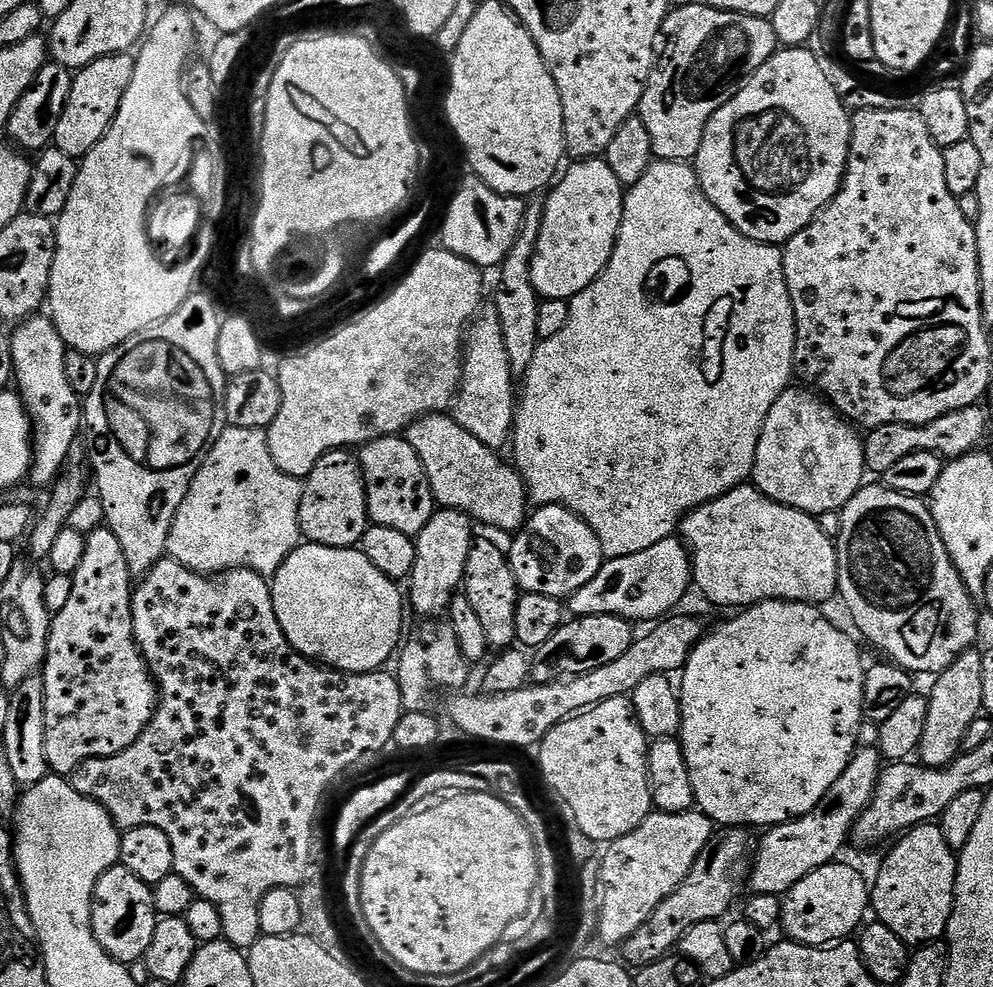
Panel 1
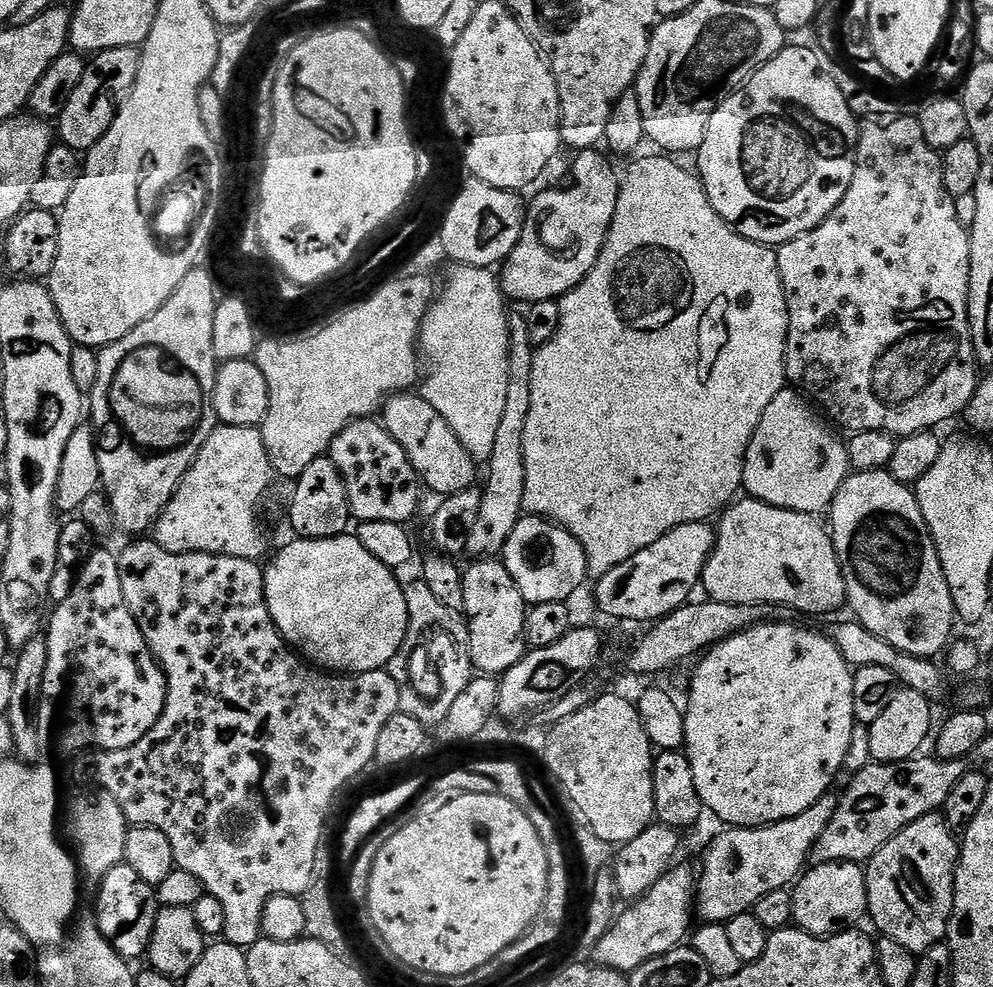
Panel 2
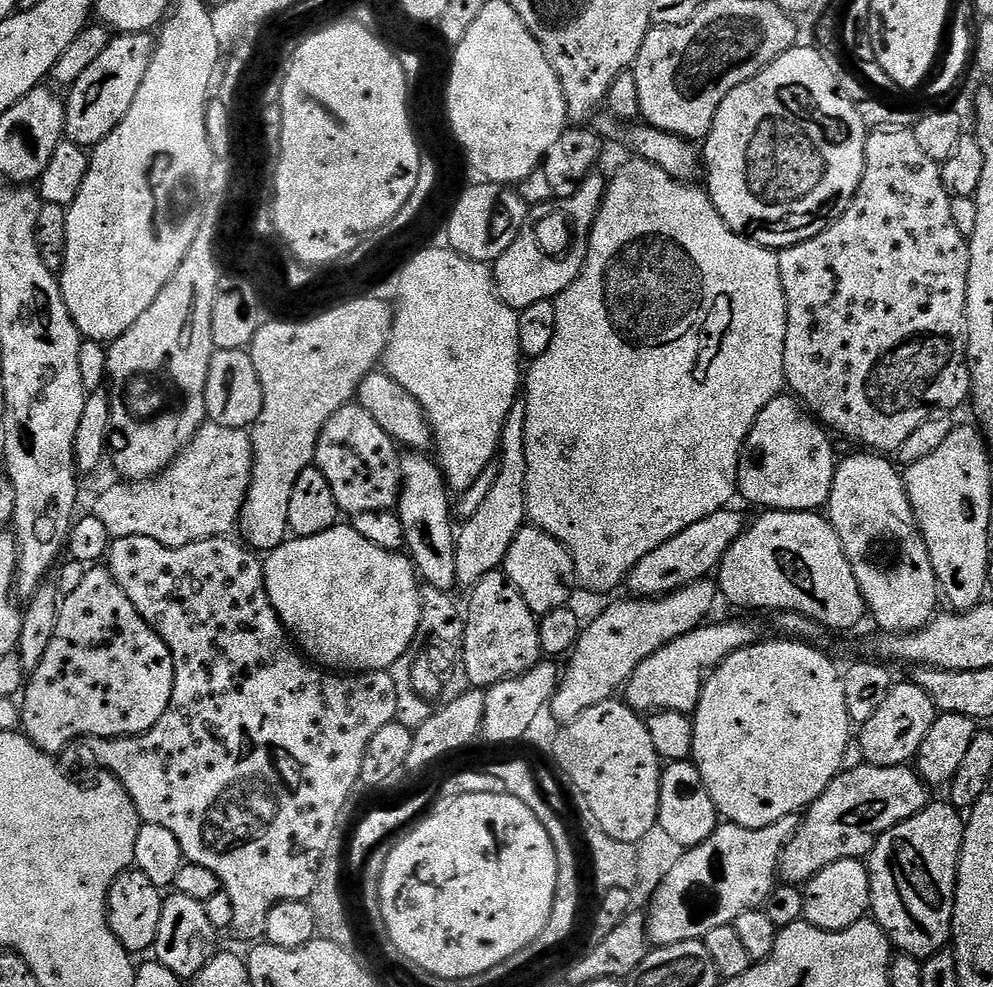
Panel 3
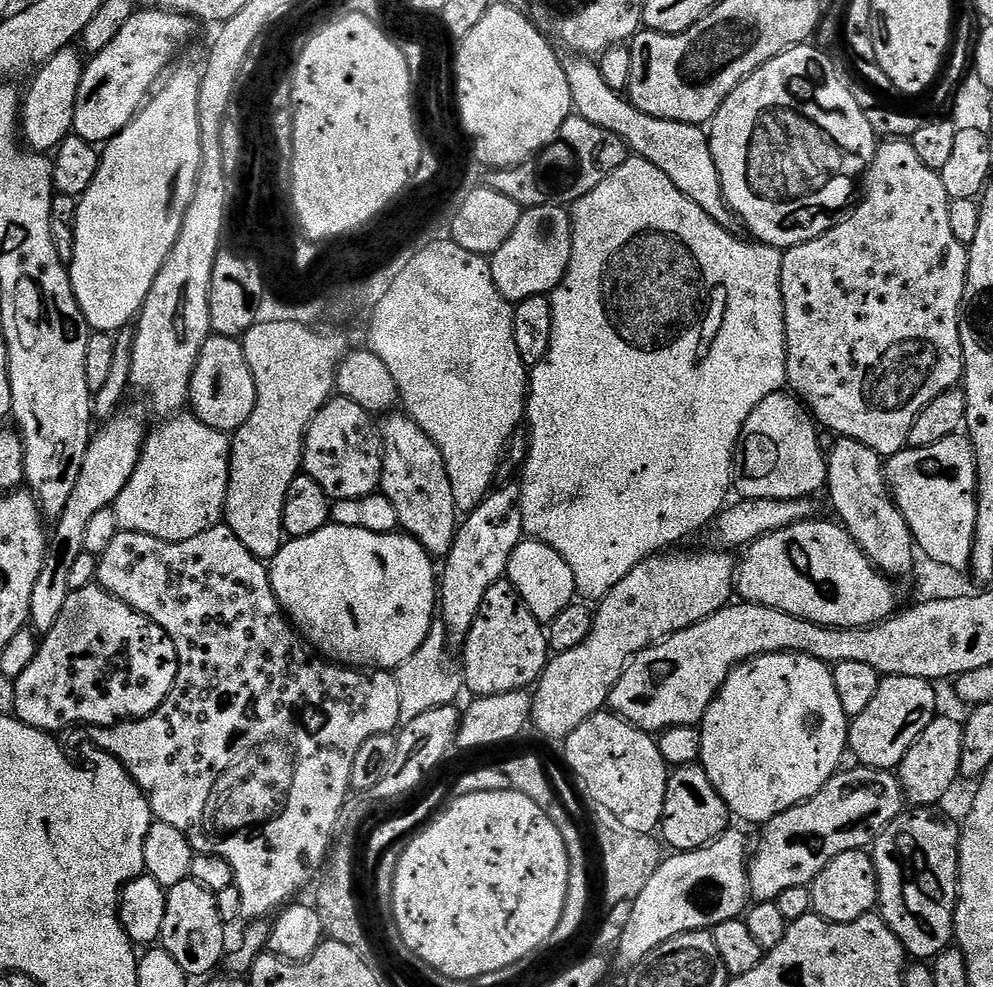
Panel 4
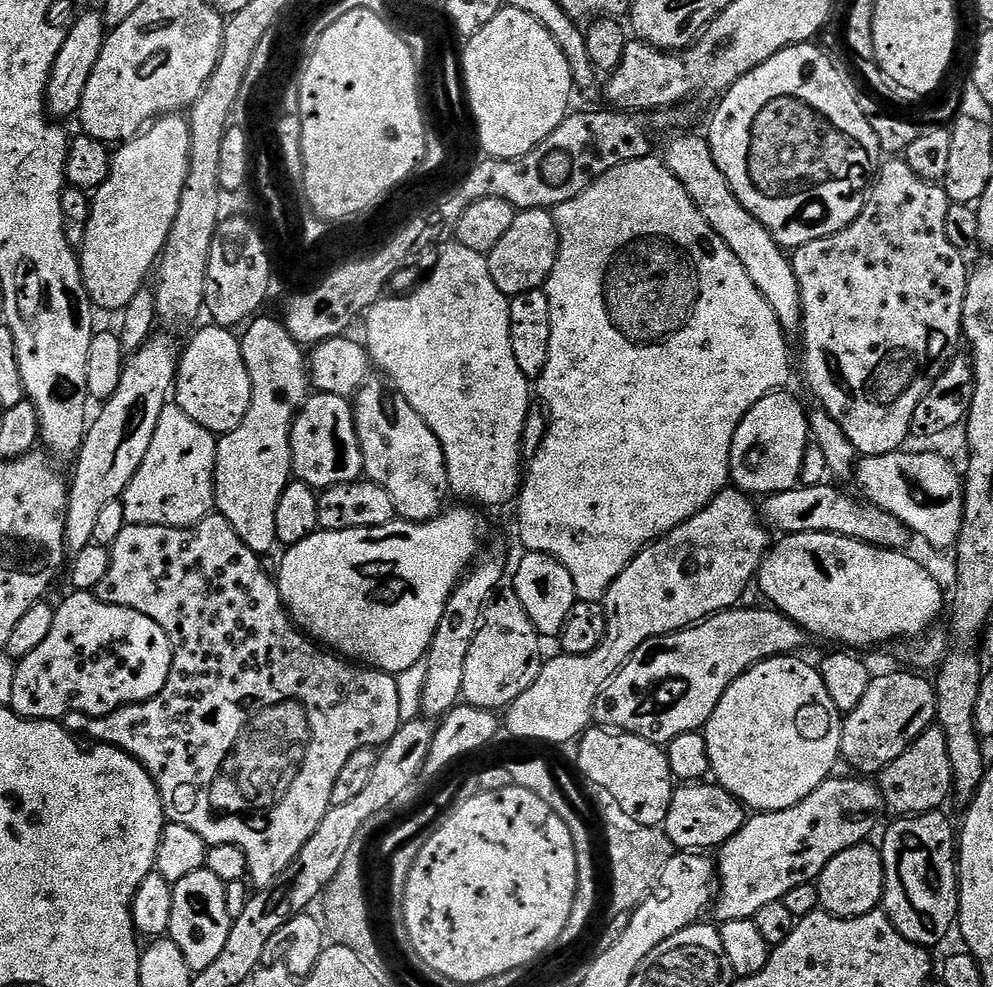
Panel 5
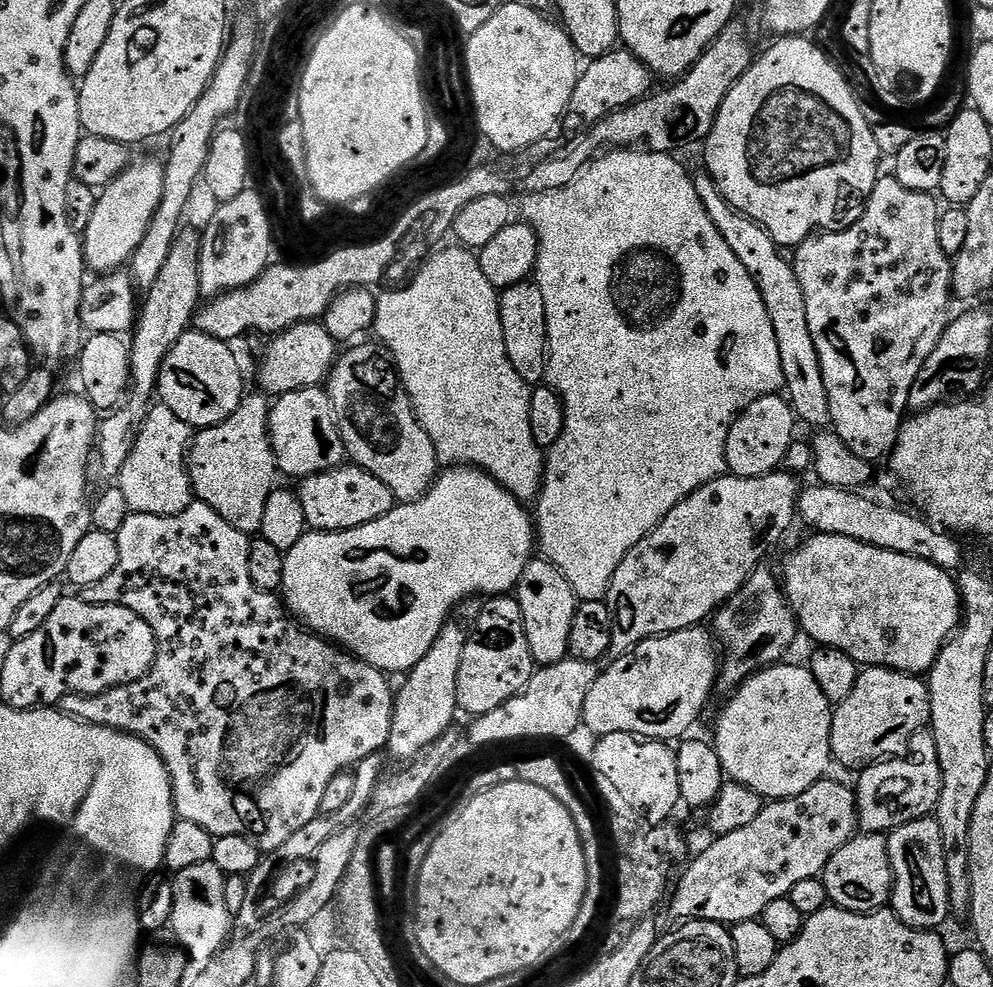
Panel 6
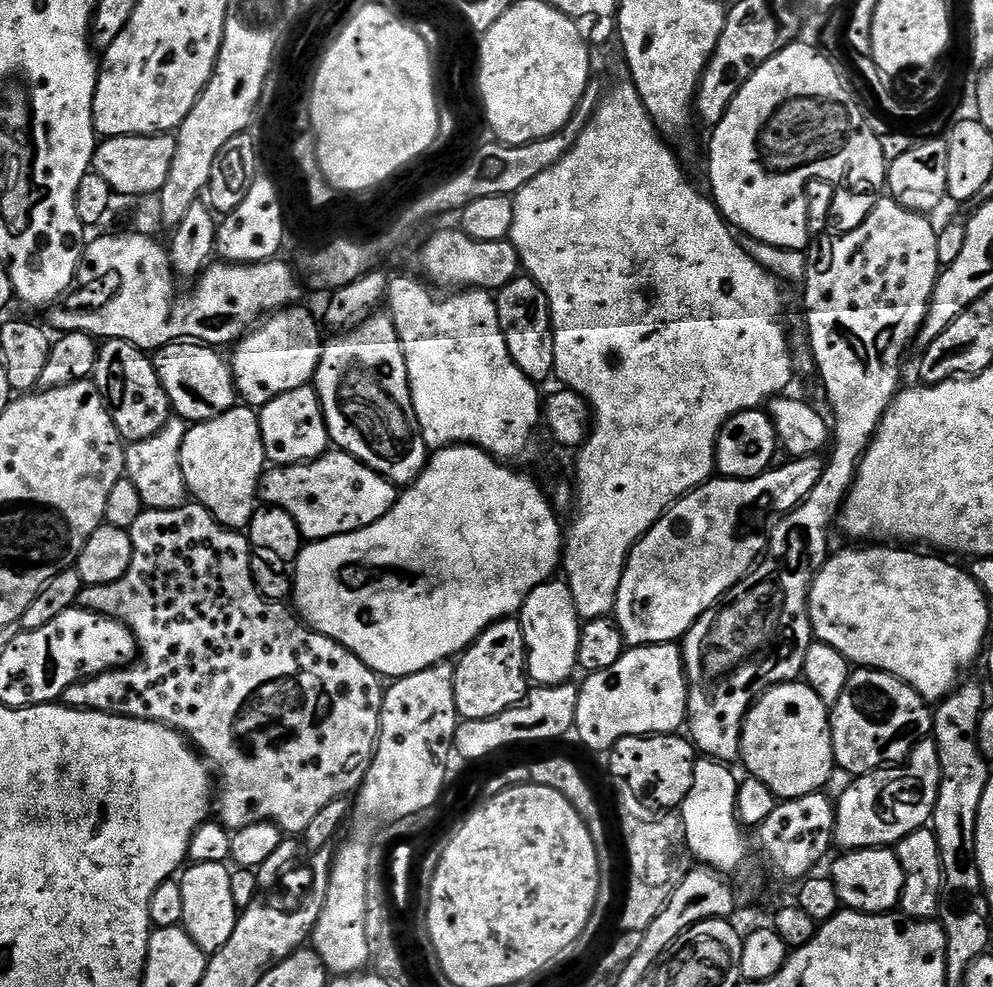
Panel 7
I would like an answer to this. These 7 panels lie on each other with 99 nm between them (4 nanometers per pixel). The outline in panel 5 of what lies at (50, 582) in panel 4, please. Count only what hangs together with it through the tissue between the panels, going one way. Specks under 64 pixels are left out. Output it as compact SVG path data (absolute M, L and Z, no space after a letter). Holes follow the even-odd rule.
M153 336L135 352L127 357L122 370L122 378L118 382L118 390L110 399L103 401L100 413L87 425L84 434L84 445L74 461L76 473L68 484L68 508L66 510L66 530L64 531L64 551L69 557L82 554L86 546L93 544L94 525L109 502L121 499L130 486L134 474L138 474L138 466L142 466L142 458L146 458L146 450L150 450L150 441L154 438L154 429L158 426L158 417L170 402L170 393L176 383L176 367L180 364L181 349L172 345L168 336Z

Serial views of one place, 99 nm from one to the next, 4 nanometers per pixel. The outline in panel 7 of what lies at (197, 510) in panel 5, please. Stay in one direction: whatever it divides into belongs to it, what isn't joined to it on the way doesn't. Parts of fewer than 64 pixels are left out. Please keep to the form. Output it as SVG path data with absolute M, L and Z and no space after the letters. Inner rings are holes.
M169 418L164 426L145 440L133 440L124 449L124 474L138 489L145 509L177 508L189 499L188 487L182 478L180 451L186 431L185 421Z

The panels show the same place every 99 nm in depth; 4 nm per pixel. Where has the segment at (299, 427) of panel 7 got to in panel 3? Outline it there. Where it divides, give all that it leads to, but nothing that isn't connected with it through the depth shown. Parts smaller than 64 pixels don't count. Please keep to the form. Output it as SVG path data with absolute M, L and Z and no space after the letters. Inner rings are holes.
M353 402L342 406L332 415L330 422L322 426L314 467L322 470L326 482L330 482L330 490L334 490L334 502L338 502L341 513L354 517L367 512L386 512L397 507L400 499L401 455L396 441L388 437L386 430L382 430L382 426L378 426L378 422L370 418L370 414L366 414L361 404Z

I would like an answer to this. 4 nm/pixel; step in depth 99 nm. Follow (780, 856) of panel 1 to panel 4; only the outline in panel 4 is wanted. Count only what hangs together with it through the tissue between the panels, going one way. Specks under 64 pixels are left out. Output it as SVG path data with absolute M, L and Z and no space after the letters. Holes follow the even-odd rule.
M729 830L696 851L674 852L661 861L650 882L632 901L630 922L614 949L624 970L631 970L658 946L687 932L706 932L743 915L750 902L748 861L750 844L740 832Z

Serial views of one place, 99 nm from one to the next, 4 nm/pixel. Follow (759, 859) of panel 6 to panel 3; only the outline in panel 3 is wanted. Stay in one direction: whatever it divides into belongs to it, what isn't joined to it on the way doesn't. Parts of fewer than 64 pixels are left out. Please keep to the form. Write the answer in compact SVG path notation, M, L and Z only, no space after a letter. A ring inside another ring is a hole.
M860 762L857 768L849 767L841 771L826 786L824 793L803 813L800 825L790 842L780 855L779 879L786 884L803 886L812 880L819 872L826 870L834 862L843 860L858 860L867 857L886 830L898 826L906 818L918 814L930 802L929 785L920 779L919 772L908 766L874 766Z

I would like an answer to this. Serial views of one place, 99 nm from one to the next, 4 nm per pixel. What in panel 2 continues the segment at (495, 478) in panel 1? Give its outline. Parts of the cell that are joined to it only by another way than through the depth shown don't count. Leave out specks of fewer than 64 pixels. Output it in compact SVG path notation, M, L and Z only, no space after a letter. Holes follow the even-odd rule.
M412 390L389 396L382 409L382 423L390 438L394 438L394 442L406 450L410 466L414 466L420 475L421 485L427 491L429 488L437 492L437 497L443 498L466 491L477 483L477 461L472 459L462 442L458 442L458 434L446 426L446 418L442 418L442 414L438 414L438 410L434 410L434 406L430 406L423 396Z

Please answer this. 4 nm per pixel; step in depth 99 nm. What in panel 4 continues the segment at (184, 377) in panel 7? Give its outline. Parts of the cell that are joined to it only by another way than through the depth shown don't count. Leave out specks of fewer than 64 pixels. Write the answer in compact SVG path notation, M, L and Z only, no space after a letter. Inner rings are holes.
M209 335L208 341L202 346L202 354L198 354L196 369L192 375L192 385L188 391L191 411L201 420L219 432L235 434L250 418L256 405L256 387L254 378L250 374L250 366L246 362L243 343L230 336Z

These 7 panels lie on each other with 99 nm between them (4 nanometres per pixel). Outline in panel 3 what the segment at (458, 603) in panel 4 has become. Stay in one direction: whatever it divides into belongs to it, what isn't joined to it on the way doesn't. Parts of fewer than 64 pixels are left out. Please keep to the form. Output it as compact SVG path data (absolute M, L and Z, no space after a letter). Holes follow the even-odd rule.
M518 402L506 414L506 426L502 430L498 461L501 470L486 502L482 503L473 517L465 519L459 525L456 537L456 557L458 558L457 585L470 590L483 576L497 571L503 565L506 554L510 550L510 542L525 527L528 514L526 502L526 406Z

